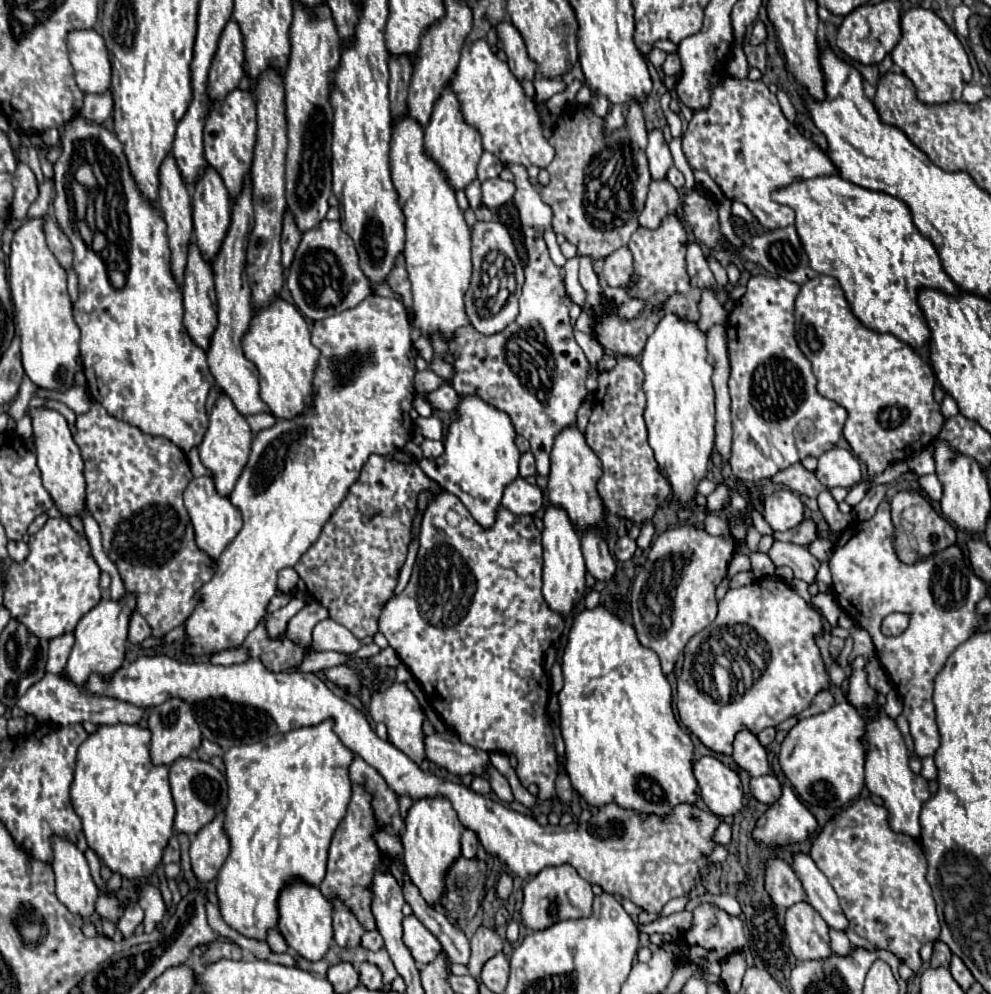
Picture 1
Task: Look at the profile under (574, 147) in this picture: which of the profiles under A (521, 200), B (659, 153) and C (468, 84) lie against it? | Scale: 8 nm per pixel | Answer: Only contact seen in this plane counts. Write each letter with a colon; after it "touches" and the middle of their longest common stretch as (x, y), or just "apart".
A: touches (548, 205)
B: touches (647, 157)
C: touches (554, 152)

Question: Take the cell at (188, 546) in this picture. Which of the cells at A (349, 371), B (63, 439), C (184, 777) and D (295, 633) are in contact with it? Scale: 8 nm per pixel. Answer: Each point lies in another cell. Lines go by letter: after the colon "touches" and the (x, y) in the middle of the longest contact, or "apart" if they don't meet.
A: touches (198, 592)
B: touches (83, 467)
C: apart
D: apart

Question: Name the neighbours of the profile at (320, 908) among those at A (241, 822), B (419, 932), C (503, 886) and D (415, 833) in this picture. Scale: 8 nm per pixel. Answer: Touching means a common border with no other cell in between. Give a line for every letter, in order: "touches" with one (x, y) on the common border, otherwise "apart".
A: touches (282, 888)
B: apart
C: apart
D: apart

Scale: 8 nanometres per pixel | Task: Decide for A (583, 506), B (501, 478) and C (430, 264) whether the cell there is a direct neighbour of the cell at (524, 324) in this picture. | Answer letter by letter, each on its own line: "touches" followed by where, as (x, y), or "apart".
A: touches (553, 445)
B: touches (495, 408)
C: touches (457, 329)

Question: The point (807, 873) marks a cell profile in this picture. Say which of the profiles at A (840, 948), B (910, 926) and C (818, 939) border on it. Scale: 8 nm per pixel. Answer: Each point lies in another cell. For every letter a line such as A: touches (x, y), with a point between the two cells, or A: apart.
A: touches (836, 929)
B: touches (832, 887)
C: touches (818, 913)

